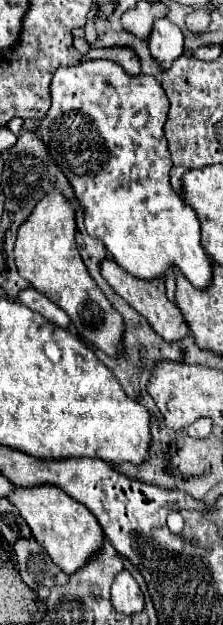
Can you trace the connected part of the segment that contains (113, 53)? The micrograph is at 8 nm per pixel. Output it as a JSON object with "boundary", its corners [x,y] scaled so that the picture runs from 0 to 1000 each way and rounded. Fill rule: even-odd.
{"boundary":[[[498,74],[498,77],[444,77],[444,93],[480,93],[507,96],[525,102],[543,102],[561,109],[561,115],[587,118],[632,118],[632,99],[623,90],[596,77],[578,74]]]}

